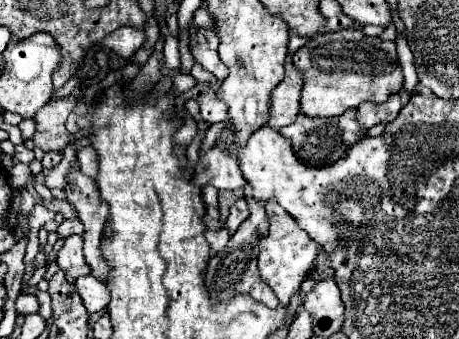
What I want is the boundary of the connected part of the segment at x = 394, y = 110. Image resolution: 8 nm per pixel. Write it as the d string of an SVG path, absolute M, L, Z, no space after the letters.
M400 93L390 95L386 103L362 103L358 107L358 123L366 129L370 129L376 123L390 123L396 119L400 109L402 109Z

